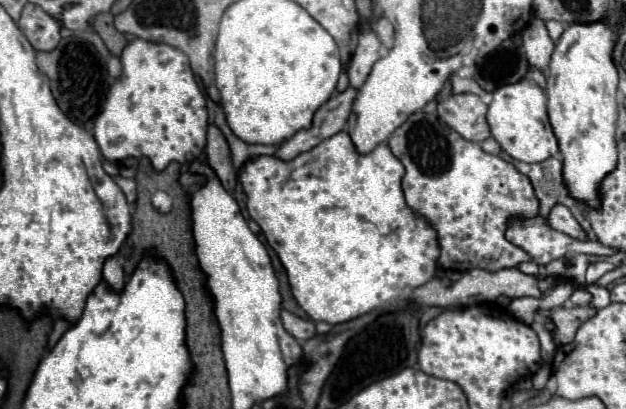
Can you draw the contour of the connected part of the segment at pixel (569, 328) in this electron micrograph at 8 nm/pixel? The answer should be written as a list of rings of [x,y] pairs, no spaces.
[[[558,307],[558,309],[550,309],[550,311],[542,311],[544,317],[554,319],[556,323],[556,331],[554,331],[554,341],[560,345],[572,343],[574,335],[578,331],[578,327],[596,315],[594,307],[574,307],[574,309],[566,309],[566,307]]]

